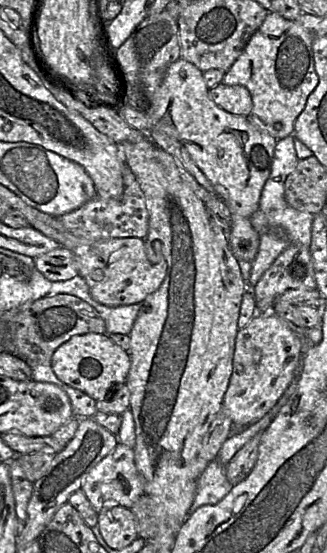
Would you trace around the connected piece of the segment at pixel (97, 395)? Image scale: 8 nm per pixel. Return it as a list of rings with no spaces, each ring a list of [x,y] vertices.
[[[89,333],[72,336],[60,345],[52,355],[50,366],[63,383],[100,401],[112,396],[116,385],[126,382],[131,358],[108,334]]]

